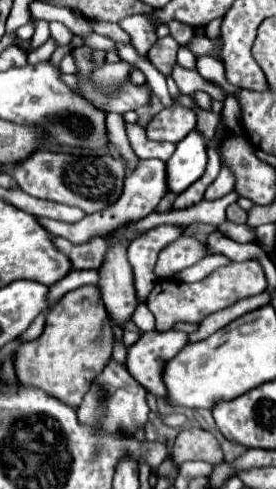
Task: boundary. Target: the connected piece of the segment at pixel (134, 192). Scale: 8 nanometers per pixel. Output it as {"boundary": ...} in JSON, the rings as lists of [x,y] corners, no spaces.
{"boundary":[[[139,160],[137,168],[125,178],[125,186],[123,186],[123,194],[117,198],[115,204],[107,206],[107,210],[101,210],[99,214],[89,214],[85,216],[81,222],[75,224],[67,224],[67,222],[57,222],[57,220],[49,220],[49,218],[37,218],[37,222],[51,234],[59,234],[67,240],[71,240],[73,244],[81,244],[87,242],[91,236],[105,236],[111,234],[113,230],[121,228],[125,222],[129,220],[137,220],[147,216],[149,212],[153,212],[153,208],[157,206],[157,202],[167,194],[167,186],[165,186],[165,162],[163,160]]]}

